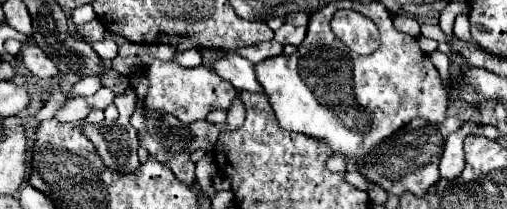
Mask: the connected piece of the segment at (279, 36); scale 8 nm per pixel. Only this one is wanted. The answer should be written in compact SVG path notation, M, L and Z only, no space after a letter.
M283 24L277 32L275 32L275 40L279 44L291 44L291 46L299 46L305 40L307 28L305 26L291 26L291 24Z

